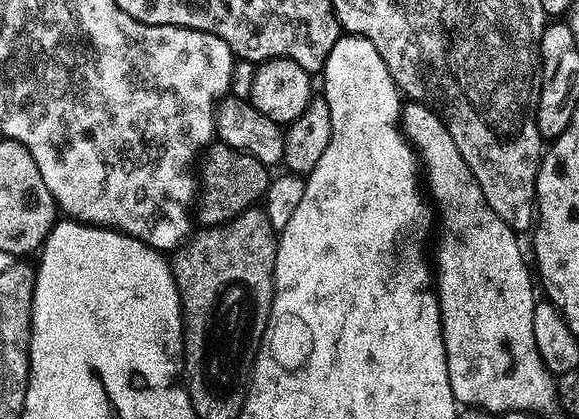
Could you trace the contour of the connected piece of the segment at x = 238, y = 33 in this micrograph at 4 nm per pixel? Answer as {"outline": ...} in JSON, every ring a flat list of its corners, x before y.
{"outline":[[224,16,224,32,216,36,227,42,237,59,255,64,288,59,306,72,319,73,338,38,314,36,312,30,306,30,306,24,290,24,290,20,290,16]]}

